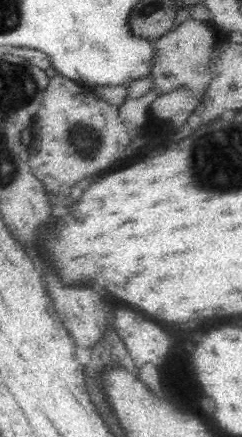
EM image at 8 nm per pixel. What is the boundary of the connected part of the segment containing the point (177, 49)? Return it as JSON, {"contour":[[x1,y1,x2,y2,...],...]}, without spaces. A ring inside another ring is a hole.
{"contour":[[193,17,177,23,167,34,153,39,156,48,154,69,149,77,154,80,154,88,159,95,170,93,181,87,192,91,200,100,205,89,211,82,211,53,216,45,216,35,204,21,195,20]]}

